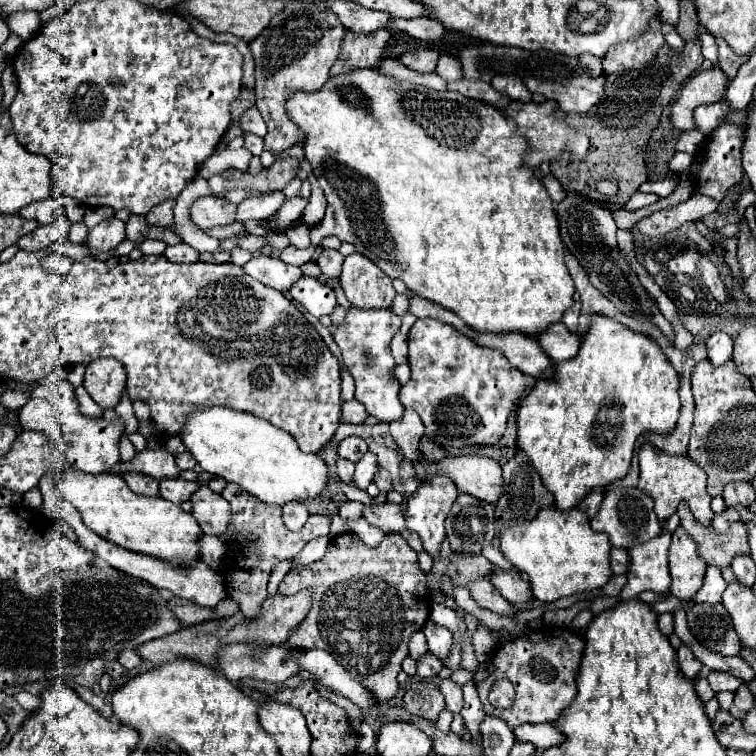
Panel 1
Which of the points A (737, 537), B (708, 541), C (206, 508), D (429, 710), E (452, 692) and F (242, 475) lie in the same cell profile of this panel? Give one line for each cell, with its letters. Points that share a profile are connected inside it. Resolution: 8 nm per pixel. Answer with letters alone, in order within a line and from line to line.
A B
C
D
E
F

